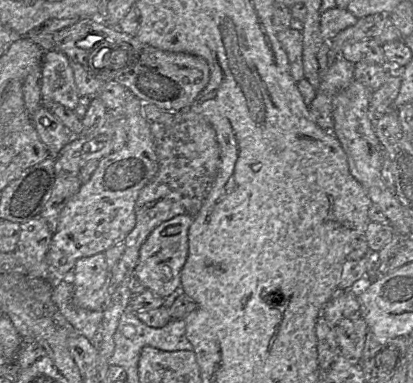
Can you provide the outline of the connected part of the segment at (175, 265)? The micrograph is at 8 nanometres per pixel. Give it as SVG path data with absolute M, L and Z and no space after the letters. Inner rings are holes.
M178 215L155 227L141 245L139 259L134 270L134 278L147 290L168 299L180 292L180 273L188 255L188 229L194 220L193 216ZM179 226L177 234L168 235L167 228Z

